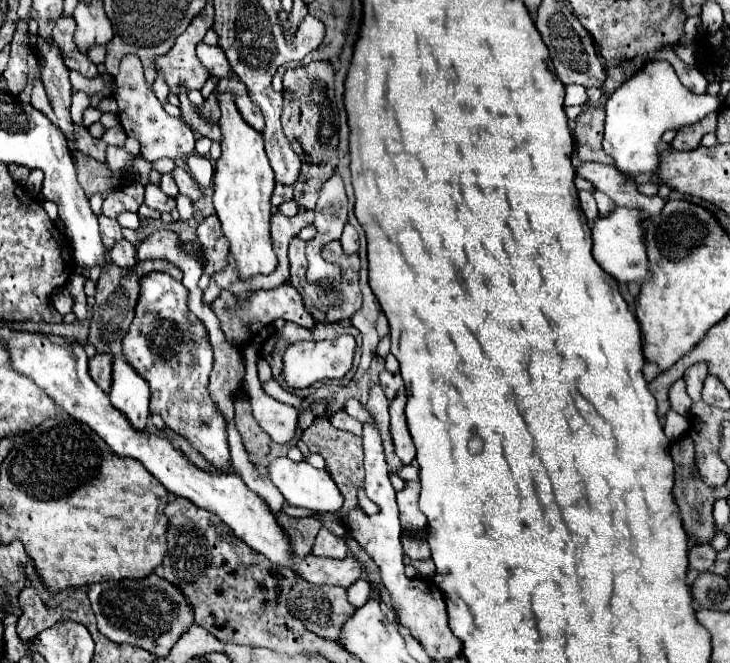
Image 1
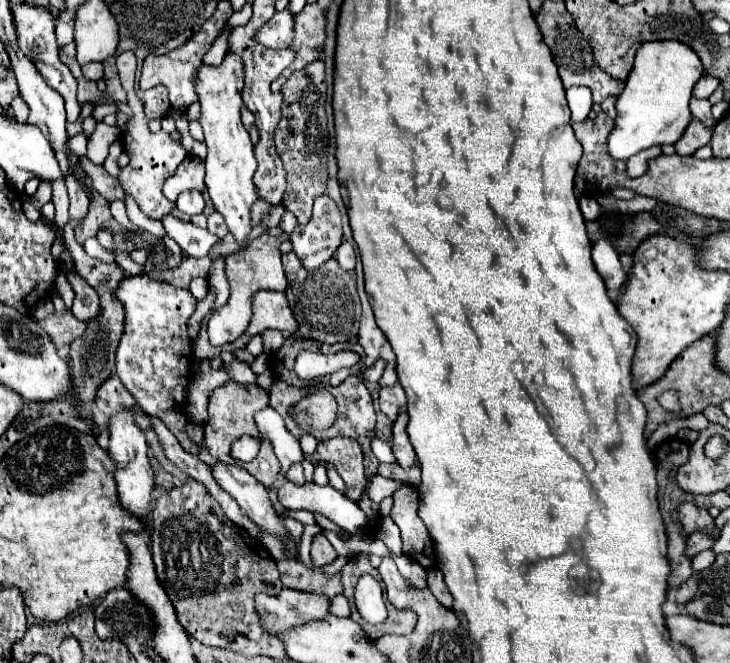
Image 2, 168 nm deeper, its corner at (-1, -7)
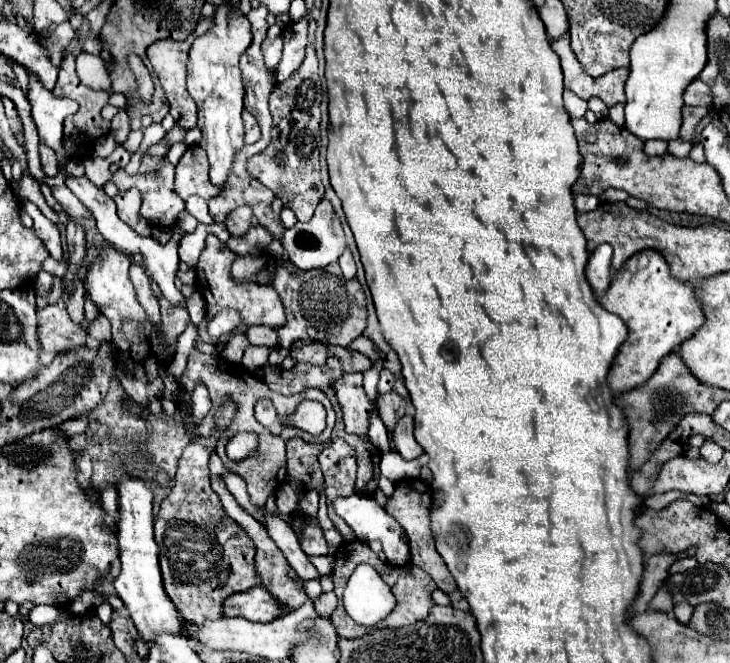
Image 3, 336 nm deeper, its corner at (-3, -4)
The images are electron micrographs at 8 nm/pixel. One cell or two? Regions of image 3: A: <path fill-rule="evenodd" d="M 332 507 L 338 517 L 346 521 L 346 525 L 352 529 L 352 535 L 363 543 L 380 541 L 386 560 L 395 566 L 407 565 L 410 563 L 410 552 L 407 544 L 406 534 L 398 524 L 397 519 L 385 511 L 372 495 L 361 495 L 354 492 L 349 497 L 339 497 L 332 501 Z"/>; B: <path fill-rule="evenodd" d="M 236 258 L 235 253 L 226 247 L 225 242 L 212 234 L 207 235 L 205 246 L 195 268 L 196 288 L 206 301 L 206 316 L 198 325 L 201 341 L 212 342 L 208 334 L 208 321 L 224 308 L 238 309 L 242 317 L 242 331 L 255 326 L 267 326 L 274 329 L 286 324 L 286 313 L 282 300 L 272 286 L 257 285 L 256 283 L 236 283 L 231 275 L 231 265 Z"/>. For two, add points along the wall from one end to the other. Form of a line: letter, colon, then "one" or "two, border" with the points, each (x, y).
A: one
B: one

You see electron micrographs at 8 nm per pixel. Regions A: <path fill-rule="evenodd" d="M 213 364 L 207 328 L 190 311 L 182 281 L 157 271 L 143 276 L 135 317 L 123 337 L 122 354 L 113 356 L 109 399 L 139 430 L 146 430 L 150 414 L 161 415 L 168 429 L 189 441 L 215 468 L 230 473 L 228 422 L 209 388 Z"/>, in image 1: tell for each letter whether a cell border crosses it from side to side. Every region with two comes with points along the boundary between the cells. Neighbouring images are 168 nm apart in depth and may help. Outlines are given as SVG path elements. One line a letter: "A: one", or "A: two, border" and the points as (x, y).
A: two, border (121, 354), (138, 372), (149, 388), (147, 408), (150, 413)

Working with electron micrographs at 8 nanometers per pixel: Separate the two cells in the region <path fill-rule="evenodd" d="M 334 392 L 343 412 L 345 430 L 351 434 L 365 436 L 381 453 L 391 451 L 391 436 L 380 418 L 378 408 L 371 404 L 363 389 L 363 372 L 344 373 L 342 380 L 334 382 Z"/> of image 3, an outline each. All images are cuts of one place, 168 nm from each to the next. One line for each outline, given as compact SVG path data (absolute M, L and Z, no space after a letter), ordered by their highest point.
M363 372L344 373L342 380L334 382L334 392L343 412L345 430L351 434L368 436L372 408L363 389Z
M373 407L369 418L368 436L369 441L380 450L381 453L391 451L391 436L380 418L378 408Z

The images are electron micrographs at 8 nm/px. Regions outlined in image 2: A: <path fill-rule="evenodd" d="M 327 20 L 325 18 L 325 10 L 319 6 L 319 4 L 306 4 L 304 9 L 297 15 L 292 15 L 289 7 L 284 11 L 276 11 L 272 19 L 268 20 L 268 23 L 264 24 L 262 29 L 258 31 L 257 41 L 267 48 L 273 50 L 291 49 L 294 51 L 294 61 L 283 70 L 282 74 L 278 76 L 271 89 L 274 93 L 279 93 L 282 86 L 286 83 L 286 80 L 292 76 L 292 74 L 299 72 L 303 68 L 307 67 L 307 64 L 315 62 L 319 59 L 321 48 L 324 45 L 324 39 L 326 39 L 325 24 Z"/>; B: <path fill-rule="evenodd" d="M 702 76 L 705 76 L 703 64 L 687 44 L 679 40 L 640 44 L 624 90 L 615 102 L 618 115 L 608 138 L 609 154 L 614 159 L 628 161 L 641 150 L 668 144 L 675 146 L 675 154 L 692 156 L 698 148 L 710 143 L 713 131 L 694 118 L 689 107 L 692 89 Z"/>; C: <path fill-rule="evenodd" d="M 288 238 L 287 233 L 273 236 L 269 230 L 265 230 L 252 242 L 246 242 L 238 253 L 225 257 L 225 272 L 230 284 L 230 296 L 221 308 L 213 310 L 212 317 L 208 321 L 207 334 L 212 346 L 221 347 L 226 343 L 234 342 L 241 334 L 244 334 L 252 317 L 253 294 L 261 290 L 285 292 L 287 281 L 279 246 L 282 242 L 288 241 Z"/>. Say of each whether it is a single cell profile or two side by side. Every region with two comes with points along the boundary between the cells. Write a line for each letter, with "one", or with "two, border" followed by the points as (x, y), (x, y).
A: two, border (295, 15), (292, 32), (289, 48)
B: two, border (693, 117), (684, 128), (680, 137), (672, 144)
C: one

